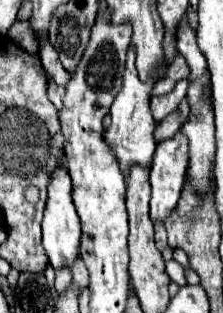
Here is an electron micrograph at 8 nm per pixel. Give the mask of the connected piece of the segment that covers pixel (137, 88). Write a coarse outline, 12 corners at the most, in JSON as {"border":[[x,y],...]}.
{"border":[[128,50],[104,138],[120,170],[154,156],[152,82]]}

